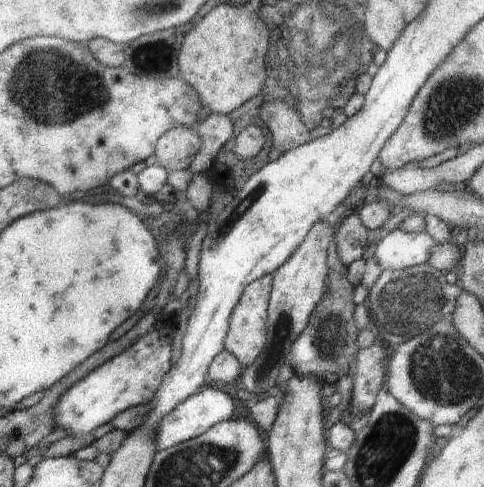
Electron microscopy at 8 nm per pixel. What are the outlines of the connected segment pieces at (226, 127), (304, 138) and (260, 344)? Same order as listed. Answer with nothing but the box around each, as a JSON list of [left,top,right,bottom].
[[189,113,234,175],[258,98,309,152],[224,274,273,367]]

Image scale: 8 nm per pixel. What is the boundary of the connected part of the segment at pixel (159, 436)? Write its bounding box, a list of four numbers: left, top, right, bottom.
[156,383,234,450]

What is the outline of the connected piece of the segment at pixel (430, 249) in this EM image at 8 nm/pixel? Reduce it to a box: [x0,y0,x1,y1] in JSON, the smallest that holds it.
[373,229,438,270]

